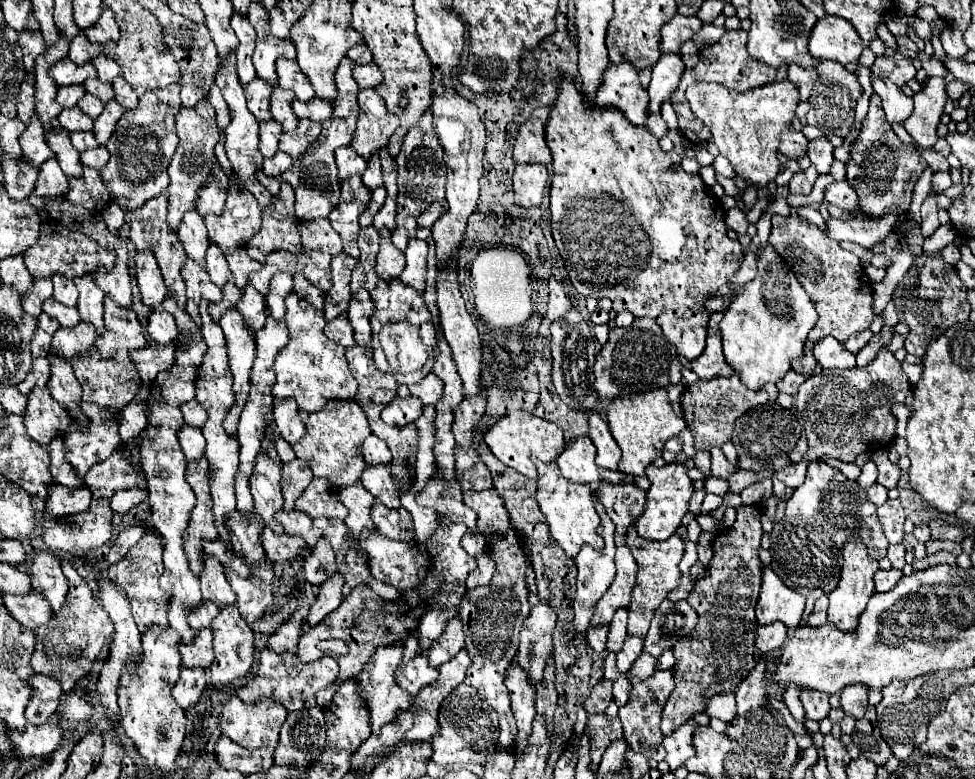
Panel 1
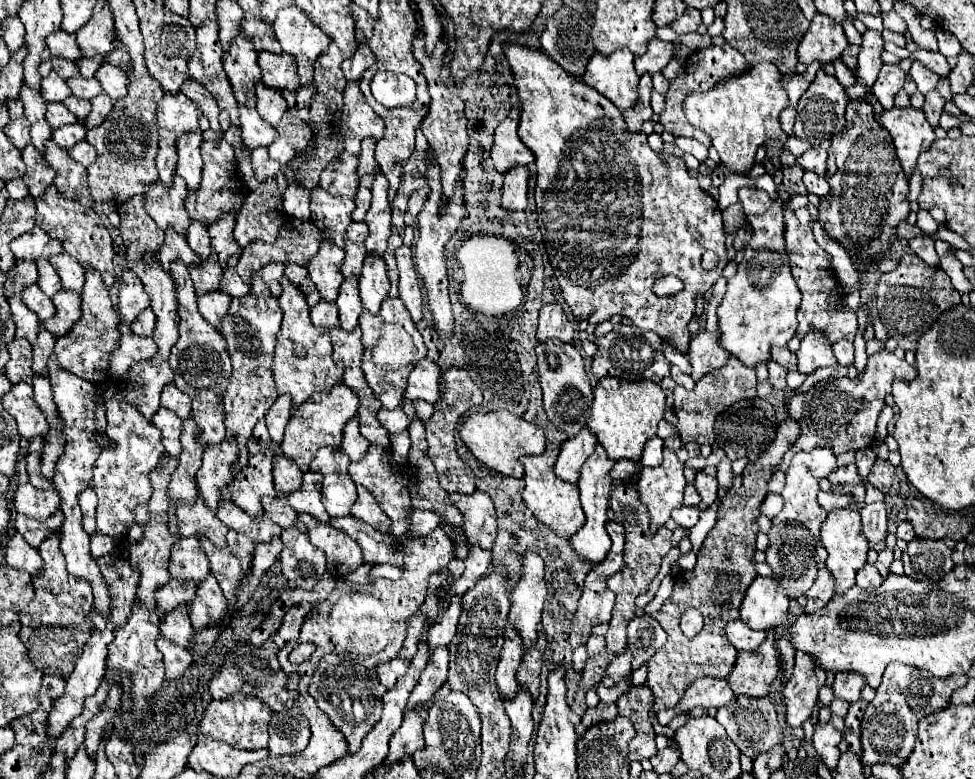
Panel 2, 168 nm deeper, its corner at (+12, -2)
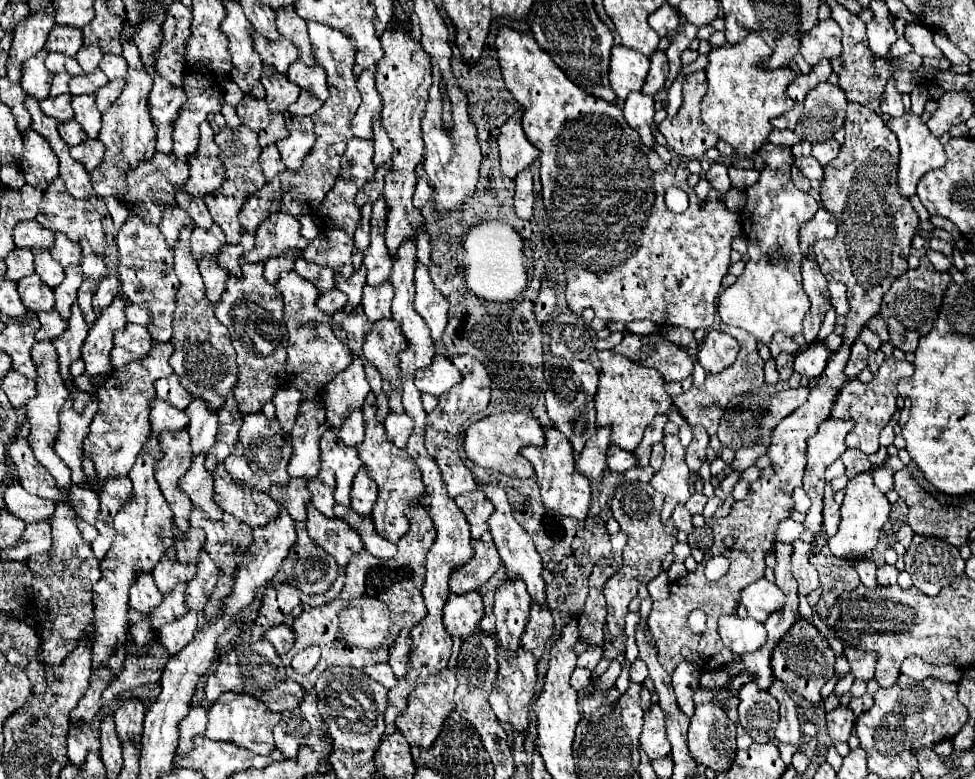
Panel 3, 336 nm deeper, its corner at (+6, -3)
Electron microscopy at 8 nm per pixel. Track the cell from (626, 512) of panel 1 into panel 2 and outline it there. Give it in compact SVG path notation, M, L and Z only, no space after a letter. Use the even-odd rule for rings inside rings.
M620 523L606 525L608 535L612 539L610 553L598 567L592 567L582 585L582 597L578 601L578 611L574 619L582 627L594 627L600 623L608 623L614 609L614 593L606 587L606 579L624 567L622 551L624 551L624 527Z

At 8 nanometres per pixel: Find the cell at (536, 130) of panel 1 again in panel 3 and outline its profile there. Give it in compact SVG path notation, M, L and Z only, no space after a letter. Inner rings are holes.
M522 108L514 112L504 126L500 128L498 146L500 146L500 166L504 176L516 178L518 172L528 168L536 158L538 150L528 142L522 130Z

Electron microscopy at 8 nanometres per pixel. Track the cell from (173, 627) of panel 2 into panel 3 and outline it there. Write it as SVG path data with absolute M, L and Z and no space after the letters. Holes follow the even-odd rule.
M178 584L170 596L164 596L160 608L156 608L156 612L152 612L152 628L158 630L166 622L174 622L180 616L184 616L186 612L188 612L188 608L186 608L184 584Z

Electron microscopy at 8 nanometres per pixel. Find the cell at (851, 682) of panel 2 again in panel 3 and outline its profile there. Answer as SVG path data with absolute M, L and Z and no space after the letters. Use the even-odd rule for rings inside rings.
M844 648L844 656L850 662L850 674L854 678L860 678L864 682L870 682L874 678L876 656L872 656L872 652L864 652L862 648Z

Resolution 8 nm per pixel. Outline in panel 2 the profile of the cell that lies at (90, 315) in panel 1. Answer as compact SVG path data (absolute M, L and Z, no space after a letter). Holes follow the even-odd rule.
M54 255L54 259L50 259L52 267L56 269L56 273L62 279L62 287L64 289L74 289L80 291L84 285L84 267L76 261L70 259L70 255Z

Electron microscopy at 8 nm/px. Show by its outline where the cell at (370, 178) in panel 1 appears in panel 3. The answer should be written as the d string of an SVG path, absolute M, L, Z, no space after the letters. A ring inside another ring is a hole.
M376 120L376 128L374 128L374 164L380 166L380 164L388 162L390 156L392 156L390 138L382 128L382 122Z

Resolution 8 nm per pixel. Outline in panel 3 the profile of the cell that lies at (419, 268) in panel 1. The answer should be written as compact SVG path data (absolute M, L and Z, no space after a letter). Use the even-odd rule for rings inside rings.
M418 260L414 264L414 286L416 286L414 308L424 318L424 322L428 324L432 338L438 340L444 332L446 322L448 322L448 302L434 288L434 284L428 276L428 268Z

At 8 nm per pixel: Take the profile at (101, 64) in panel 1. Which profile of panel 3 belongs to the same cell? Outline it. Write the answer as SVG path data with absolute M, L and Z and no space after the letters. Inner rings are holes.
M82 48L78 54L76 54L76 60L78 60L78 64L82 66L82 70L86 72L86 74L90 74L90 72L94 72L96 68L98 68L98 64L100 64L100 60L102 60L102 52L100 52L100 48Z

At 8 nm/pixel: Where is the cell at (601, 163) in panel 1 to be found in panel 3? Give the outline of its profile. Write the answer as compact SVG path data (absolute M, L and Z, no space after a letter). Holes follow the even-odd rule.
M506 26L500 28L498 38L496 38L496 50L498 50L498 60L500 60L500 68L502 68L502 76L506 82L506 88L512 92L512 96L520 102L520 106L524 108L524 118L522 118L522 126L526 132L526 138L540 150L540 180L542 180L542 198L544 198L544 206L546 206L546 214L548 214L548 222L550 222L550 230L552 230L552 238L558 246L558 250L564 254L562 262L564 262L564 274L566 274L566 302L570 306L572 312L582 312L584 308L592 308L596 318L602 318L606 322L630 322L630 320L652 320L654 324L668 324L668 326L684 326L688 330L698 330L704 324L712 324L714 316L716 316L716 302L718 302L718 294L722 288L722 278L728 274L728 268L732 264L730 260L730 244L734 240L734 236L740 232L742 222L738 222L738 214L730 212L724 202L720 200L700 200L694 192L694 188L688 186L686 178L688 178L688 168L672 168L670 164L664 164L658 154L644 146L640 136L628 126L622 108L618 108L616 104L610 104L602 98L596 98L588 92L584 92L578 84L574 84L558 66L556 62L536 44L536 40L532 40L530 34L522 34L516 30L510 30ZM676 186L680 190L684 190L690 198L690 206L686 212L682 214L674 214L666 208L664 204L664 194L666 188Z

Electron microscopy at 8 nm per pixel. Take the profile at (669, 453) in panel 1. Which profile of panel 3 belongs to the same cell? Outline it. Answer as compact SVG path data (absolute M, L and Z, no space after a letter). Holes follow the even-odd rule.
M658 442L652 446L652 456L650 456L650 466L654 468L654 472L662 466L662 458L664 458L664 444Z

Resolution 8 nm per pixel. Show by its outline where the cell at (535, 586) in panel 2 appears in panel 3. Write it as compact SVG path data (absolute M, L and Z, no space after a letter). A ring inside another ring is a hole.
M482 486L482 492L488 496L488 500L494 504L496 512L492 514L492 518L488 520L490 524L490 534L494 538L494 544L498 548L498 554L504 562L504 568L506 568L506 576L510 580L514 578L522 578L528 586L528 594L532 596L532 600L538 604L538 606L546 606L546 582L542 578L542 556L538 554L538 550L534 548L532 544L532 538L524 532L524 528L514 520L512 516L512 510L510 510L510 502L508 502L508 496L502 488L498 486Z

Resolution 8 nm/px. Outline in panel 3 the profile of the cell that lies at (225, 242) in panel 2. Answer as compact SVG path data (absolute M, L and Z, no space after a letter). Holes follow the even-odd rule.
M240 126L238 130L232 128L222 128L216 134L216 144L220 146L220 160L224 160L224 166L228 168L228 180L224 182L224 186L220 188L220 192L216 192L216 196L208 196L206 206L208 212L214 220L214 224L218 224L222 228L222 232L226 234L226 242L228 244L240 244L242 238L242 228L238 222L238 214L242 210L242 206L246 204L248 196L254 192L254 186L266 186L258 156L260 156L260 144L258 144L258 136L250 130Z

